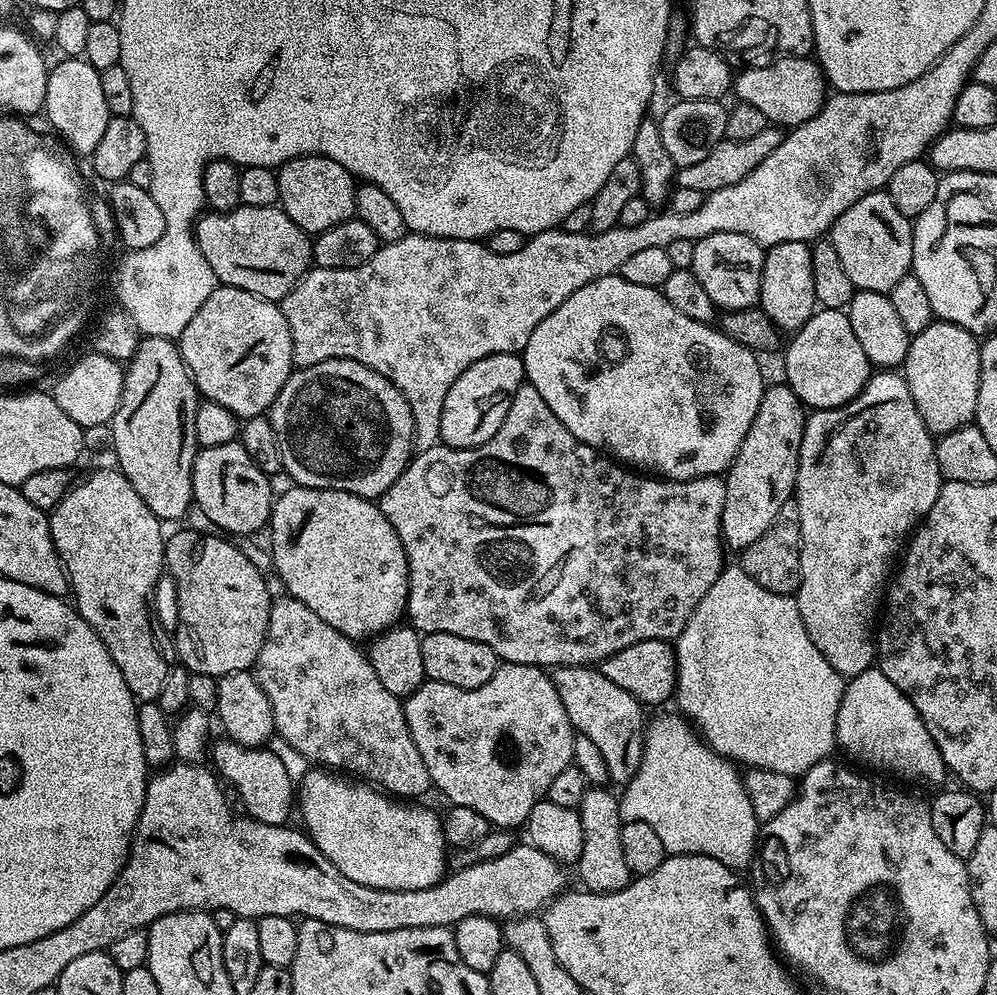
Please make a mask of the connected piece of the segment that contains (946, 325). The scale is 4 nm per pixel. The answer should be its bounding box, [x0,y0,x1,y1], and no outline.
[902,319,981,437]

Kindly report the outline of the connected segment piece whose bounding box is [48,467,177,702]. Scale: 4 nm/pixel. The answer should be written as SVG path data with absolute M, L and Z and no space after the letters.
M100 468L92 472L81 484L73 483L48 518L48 529L56 547L60 561L64 563L64 573L68 576L68 586L74 607L80 616L106 642L106 650L118 662L126 686L130 686L137 701L159 701L162 682L170 674L177 659L173 637L156 621L156 612L152 609L152 595L156 592L156 583L160 572L165 571L164 541L161 520L142 502L138 490L130 486L123 472L112 468Z

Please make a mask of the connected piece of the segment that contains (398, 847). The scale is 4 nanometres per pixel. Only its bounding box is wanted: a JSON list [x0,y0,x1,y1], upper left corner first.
[298,770,446,890]

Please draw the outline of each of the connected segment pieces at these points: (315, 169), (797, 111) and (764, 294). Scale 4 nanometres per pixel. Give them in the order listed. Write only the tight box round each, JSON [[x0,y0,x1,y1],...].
[[276,156,357,234],[734,56,826,130],[759,242,818,334]]

